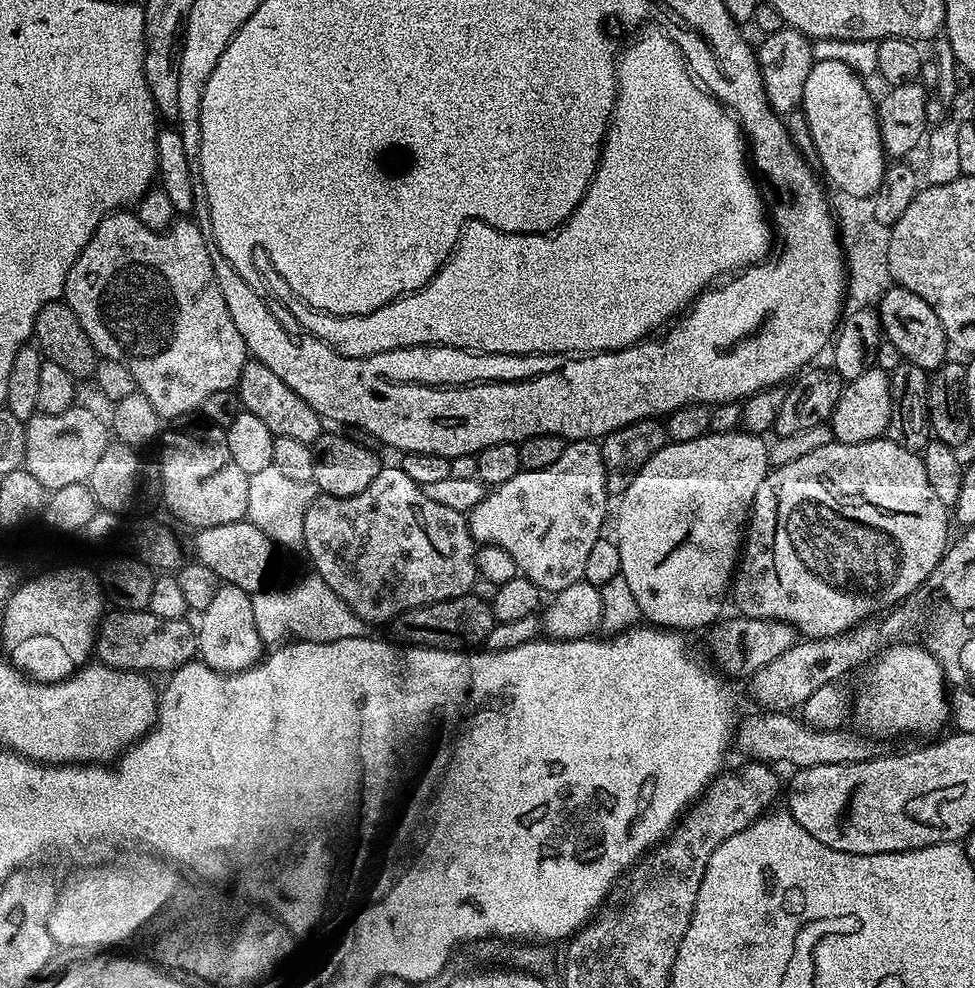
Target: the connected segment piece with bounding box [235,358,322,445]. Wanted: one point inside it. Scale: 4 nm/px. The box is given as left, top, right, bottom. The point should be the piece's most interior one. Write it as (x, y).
(262, 393)

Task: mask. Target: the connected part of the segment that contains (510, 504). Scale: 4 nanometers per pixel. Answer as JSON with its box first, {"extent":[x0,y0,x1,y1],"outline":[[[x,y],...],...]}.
{"extent":[467,440,610,594],"outline":[[[574,440],[565,443],[562,450],[562,458],[558,458],[558,462],[554,462],[554,466],[546,466],[546,470],[530,470],[529,472],[521,470],[514,478],[510,478],[510,482],[493,487],[485,495],[484,500],[478,502],[478,506],[474,506],[471,512],[467,513],[468,533],[472,535],[472,539],[476,541],[477,545],[493,544],[501,548],[506,554],[510,554],[512,561],[516,563],[516,570],[519,575],[524,576],[530,582],[534,582],[545,593],[555,594],[566,590],[566,586],[584,579],[586,554],[590,554],[590,549],[594,547],[594,542],[601,539],[603,532],[600,531],[604,528],[604,515],[608,512],[608,499],[610,499],[608,491],[608,469],[604,467],[604,463],[602,462],[599,443],[594,440]]]}

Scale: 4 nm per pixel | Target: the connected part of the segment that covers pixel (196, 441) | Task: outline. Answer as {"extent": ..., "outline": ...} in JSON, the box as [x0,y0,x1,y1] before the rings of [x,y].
{"extent":[158,422,250,530],"outline":[[[207,422],[199,423],[184,424],[169,432],[167,429],[159,441],[160,452],[164,455],[158,460],[163,507],[168,507],[192,530],[226,526],[226,522],[245,519],[250,498],[249,477],[235,464],[234,458],[230,458],[225,429],[213,428]]]}

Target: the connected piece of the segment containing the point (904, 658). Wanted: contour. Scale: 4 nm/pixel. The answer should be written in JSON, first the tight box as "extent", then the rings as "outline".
{"extent":[854,642,950,738],"outline":[[[897,642],[883,649],[875,657],[872,666],[872,681],[868,688],[861,690],[860,697],[854,700],[854,722],[856,718],[857,729],[874,738],[878,735],[894,736],[898,732],[936,732],[949,721],[950,692],[944,689],[944,667],[936,661],[934,654],[930,654],[919,643]]]}

